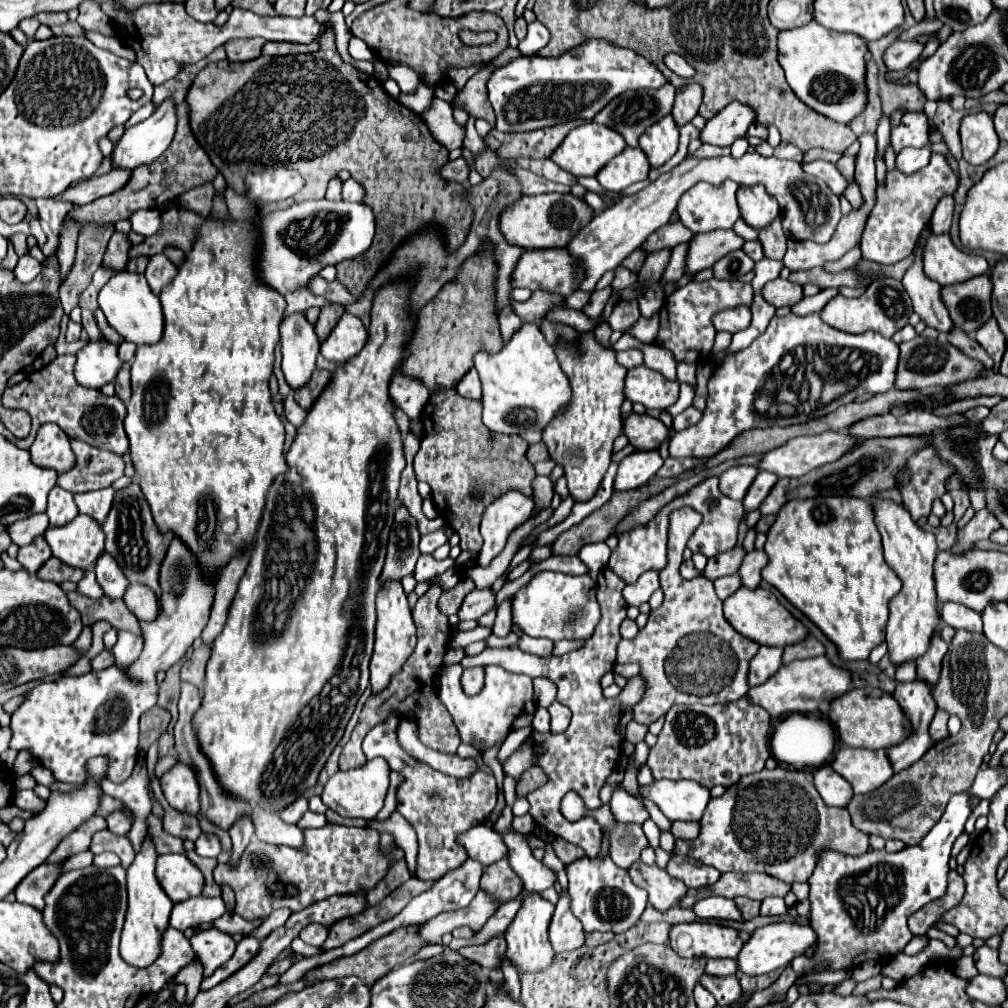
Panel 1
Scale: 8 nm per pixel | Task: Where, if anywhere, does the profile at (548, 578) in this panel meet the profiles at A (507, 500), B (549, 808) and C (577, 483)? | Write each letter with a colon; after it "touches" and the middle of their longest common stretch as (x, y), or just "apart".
A: apart
B: touches (599, 609)
C: apart

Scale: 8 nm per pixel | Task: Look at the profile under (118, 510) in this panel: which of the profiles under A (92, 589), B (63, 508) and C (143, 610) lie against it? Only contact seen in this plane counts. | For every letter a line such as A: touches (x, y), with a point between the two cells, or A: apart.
A: apart
B: apart
C: touches (147, 586)

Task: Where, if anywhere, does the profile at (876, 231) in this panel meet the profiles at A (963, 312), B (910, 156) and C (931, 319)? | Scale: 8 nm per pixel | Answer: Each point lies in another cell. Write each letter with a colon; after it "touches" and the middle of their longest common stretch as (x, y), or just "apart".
A: apart
B: touches (915, 171)
C: touches (918, 238)

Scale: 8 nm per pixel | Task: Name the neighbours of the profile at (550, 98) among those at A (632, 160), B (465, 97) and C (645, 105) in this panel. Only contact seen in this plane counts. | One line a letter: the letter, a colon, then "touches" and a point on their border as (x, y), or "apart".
A: apart
B: touches (487, 89)
C: touches (622, 94)

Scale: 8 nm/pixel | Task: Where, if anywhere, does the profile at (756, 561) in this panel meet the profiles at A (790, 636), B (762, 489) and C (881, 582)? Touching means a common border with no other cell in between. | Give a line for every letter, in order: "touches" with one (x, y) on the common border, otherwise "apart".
A: touches (749, 587)
B: apart
C: touches (765, 565)

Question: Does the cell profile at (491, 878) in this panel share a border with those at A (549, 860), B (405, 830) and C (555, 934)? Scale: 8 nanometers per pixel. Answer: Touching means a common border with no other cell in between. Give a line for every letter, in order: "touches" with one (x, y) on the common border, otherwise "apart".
A: apart
B: apart
C: apart

